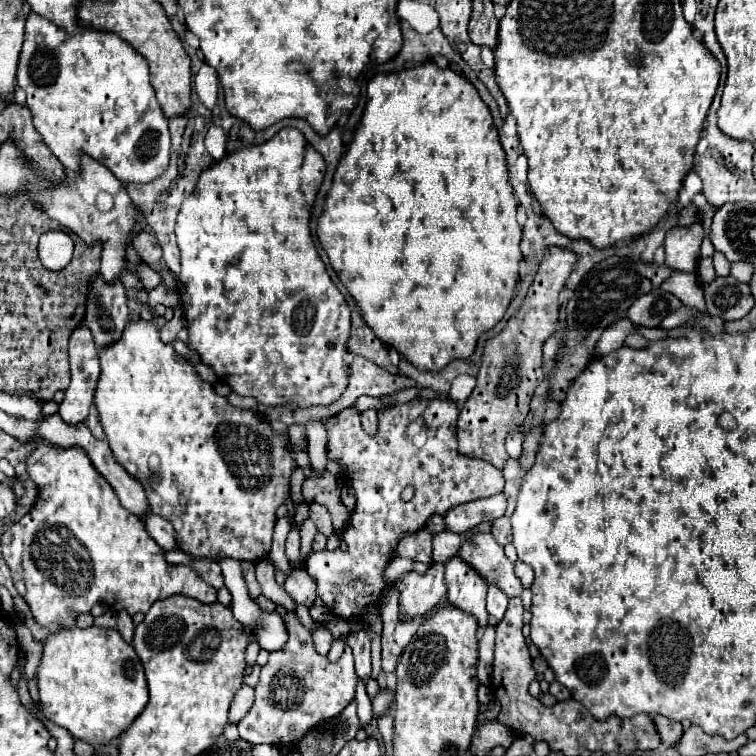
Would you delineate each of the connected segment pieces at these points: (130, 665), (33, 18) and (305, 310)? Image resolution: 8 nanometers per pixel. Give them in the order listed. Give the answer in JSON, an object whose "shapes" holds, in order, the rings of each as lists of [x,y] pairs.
{"shapes":[[[[61,628],[45,642],[37,670],[43,714],[63,726],[73,738],[91,746],[103,746],[119,738],[149,700],[143,664],[117,630],[111,628]]],[[[31,12],[27,16],[27,24],[25,24],[25,42],[23,42],[23,50],[21,50],[21,56],[19,56],[17,82],[27,94],[27,108],[31,110],[35,130],[43,136],[43,142],[49,146],[49,150],[53,152],[53,156],[57,156],[59,162],[71,164],[79,156],[79,152],[83,152],[83,154],[91,156],[93,160],[101,162],[103,166],[107,166],[115,174],[115,178],[119,178],[123,184],[129,184],[129,182],[147,184],[147,182],[159,178],[165,172],[165,168],[169,166],[169,156],[171,156],[169,128],[167,128],[167,120],[165,120],[165,116],[161,112],[161,106],[157,104],[157,98],[155,98],[155,92],[153,92],[153,86],[151,86],[151,80],[149,80],[149,66],[145,64],[143,56],[137,54],[135,48],[129,48],[129,44],[125,44],[125,40],[113,36],[113,32],[97,32],[93,28],[79,26],[77,34],[69,34],[63,28],[57,28],[55,24],[43,20],[39,14]]],[[[283,128],[269,142],[227,154],[223,160],[207,168],[201,174],[193,194],[185,198],[181,212],[177,216],[175,234],[177,234],[177,244],[181,250],[181,272],[179,272],[177,286],[179,286],[179,296],[181,296],[181,308],[187,320],[187,332],[189,332],[187,346],[199,356],[203,364],[211,366],[217,378],[223,384],[227,384],[233,392],[237,392],[239,396],[251,396],[263,406],[285,406],[285,404],[291,404],[293,408],[327,406],[341,396],[347,384],[345,352],[347,352],[347,340],[349,340],[351,310],[343,294],[337,290],[337,286],[329,278],[325,264],[317,254],[317,248],[313,244],[313,236],[309,230],[311,208],[315,204],[315,196],[321,188],[323,176],[325,176],[325,162],[321,156],[317,156],[317,152],[313,152],[313,146],[307,144],[305,136],[297,128]]]]}

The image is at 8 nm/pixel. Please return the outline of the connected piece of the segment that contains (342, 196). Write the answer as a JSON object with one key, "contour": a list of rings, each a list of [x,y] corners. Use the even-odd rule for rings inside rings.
{"contour":[[[427,62],[427,64],[419,64],[395,74],[377,74],[369,80],[367,106],[355,130],[353,142],[349,144],[335,172],[333,188],[327,196],[325,210],[319,218],[317,236],[323,250],[329,256],[331,268],[337,272],[339,280],[355,298],[363,320],[375,332],[375,336],[385,346],[395,348],[415,368],[439,372],[457,358],[461,360],[469,358],[475,352],[475,346],[481,334],[491,330],[505,316],[505,310],[515,294],[515,284],[519,278],[519,262],[521,262],[521,250],[519,250],[521,228],[517,224],[515,214],[517,214],[517,202],[509,182],[505,150],[499,142],[499,134],[487,104],[481,100],[477,88],[469,84],[461,74],[453,72],[451,68],[441,70],[435,62]]]}

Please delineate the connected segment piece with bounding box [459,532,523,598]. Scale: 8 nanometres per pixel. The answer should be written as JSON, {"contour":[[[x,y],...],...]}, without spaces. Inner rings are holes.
{"contour":[[[477,532],[471,540],[463,540],[459,558],[467,562],[487,584],[497,584],[509,598],[521,596],[523,586],[513,572],[513,562],[505,556],[503,546],[491,532]]]}

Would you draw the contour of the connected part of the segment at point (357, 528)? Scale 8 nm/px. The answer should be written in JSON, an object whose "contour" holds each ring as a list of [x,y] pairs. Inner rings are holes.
{"contour":[[[437,398],[397,404],[379,412],[379,430],[373,438],[363,432],[355,408],[341,410],[333,418],[323,420],[327,428],[327,460],[341,464],[345,470],[343,476],[357,498],[355,512],[343,532],[347,550],[337,554],[313,552],[311,558],[305,560],[305,570],[317,582],[317,596],[323,598],[325,606],[335,616],[361,620],[361,616],[367,614],[367,606],[379,604],[383,592],[389,588],[399,592],[401,622],[429,618],[445,600],[447,588],[443,564],[433,563],[425,576],[407,572],[391,582],[383,578],[383,572],[397,556],[397,544],[425,526],[433,514],[445,516],[449,508],[503,492],[505,480],[501,470],[489,462],[471,464],[467,456],[457,452],[457,416],[459,410],[451,400]],[[409,484],[415,486],[415,496],[409,502],[403,502],[401,492]]]}

